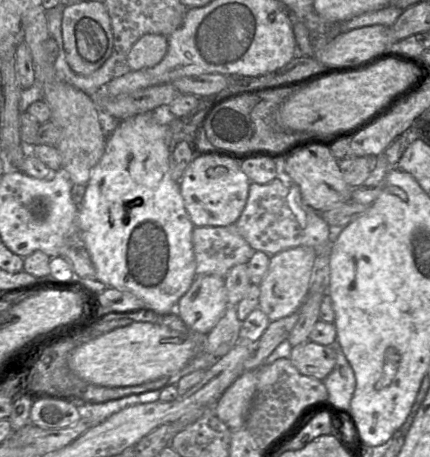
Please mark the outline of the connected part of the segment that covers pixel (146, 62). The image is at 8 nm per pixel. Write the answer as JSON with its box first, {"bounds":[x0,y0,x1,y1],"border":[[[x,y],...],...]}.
{"bounds":[125,34,168,71],"border":[[[145,34],[140,37],[125,56],[131,71],[157,65],[167,53],[168,37],[161,34]]]}

